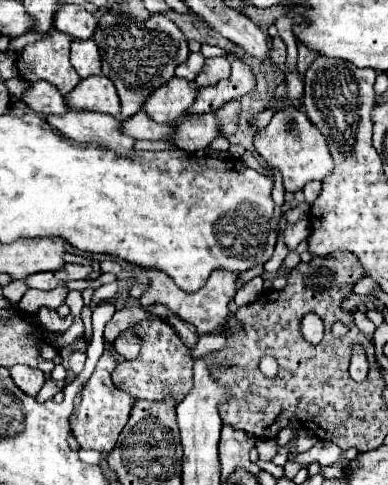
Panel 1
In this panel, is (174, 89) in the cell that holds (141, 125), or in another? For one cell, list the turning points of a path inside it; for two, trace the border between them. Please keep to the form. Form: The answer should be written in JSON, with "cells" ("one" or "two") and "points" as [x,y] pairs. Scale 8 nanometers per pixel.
{"cells":"two","points":[[144,110],[149,115],[149,118],[154,119],[156,123],[173,124]]}

